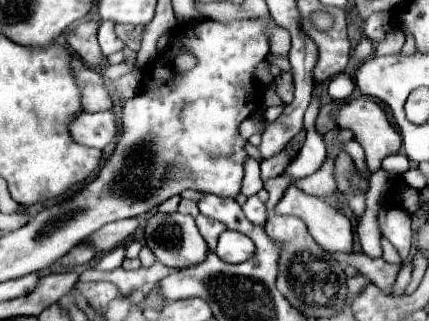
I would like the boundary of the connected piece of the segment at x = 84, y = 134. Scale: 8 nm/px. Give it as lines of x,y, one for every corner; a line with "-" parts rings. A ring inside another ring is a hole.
111,110
93,112
93,114
89,112
77,114
69,122
69,132
77,144
103,150
117,134
115,114

